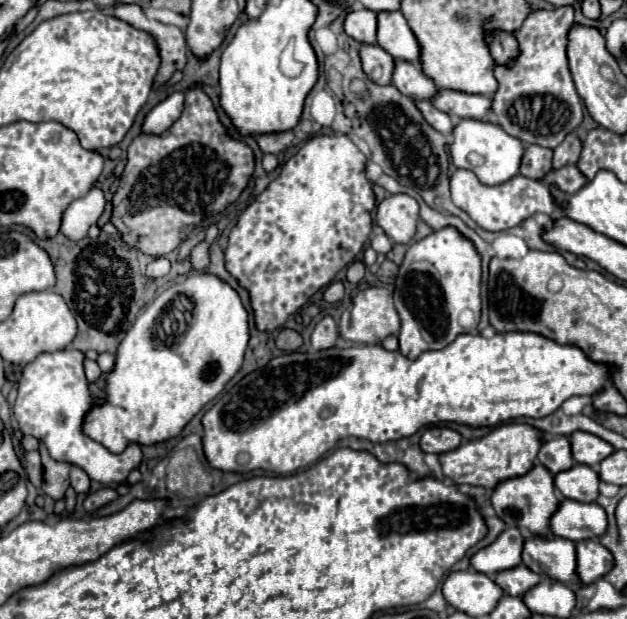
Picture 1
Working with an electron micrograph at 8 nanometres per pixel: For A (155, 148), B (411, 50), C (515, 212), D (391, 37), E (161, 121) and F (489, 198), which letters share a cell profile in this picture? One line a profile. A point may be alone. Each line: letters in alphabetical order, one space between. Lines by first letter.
A
B D
C F
E

